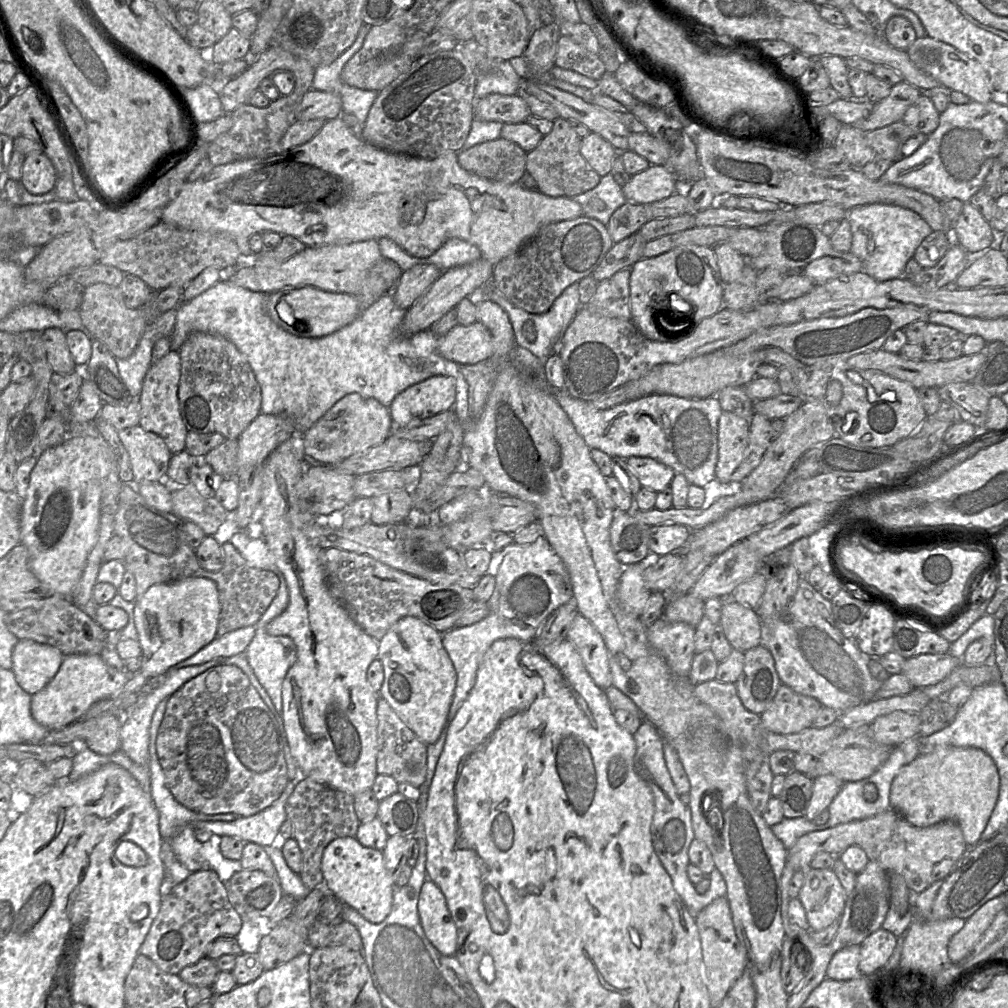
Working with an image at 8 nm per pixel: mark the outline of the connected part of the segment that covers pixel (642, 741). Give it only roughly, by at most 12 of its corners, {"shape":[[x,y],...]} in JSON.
{"shape":[[645,720],[633,735],[634,767],[654,797],[652,844],[696,918],[727,886],[715,868],[699,894],[689,880],[695,838],[664,759]]}

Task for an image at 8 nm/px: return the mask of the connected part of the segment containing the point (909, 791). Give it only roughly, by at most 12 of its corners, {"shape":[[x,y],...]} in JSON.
{"shape":[[937,747],[899,770],[890,808],[916,827],[954,821],[980,841],[997,766]]}

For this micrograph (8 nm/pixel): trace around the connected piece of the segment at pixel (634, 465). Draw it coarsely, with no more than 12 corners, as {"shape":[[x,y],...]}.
{"shape":[[648,457],[626,462],[642,487],[656,493],[675,472]]}

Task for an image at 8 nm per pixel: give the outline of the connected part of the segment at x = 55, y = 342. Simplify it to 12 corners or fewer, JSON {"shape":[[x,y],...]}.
{"shape":[[58,328],[42,331],[47,360],[58,374],[70,374],[75,364]]}

